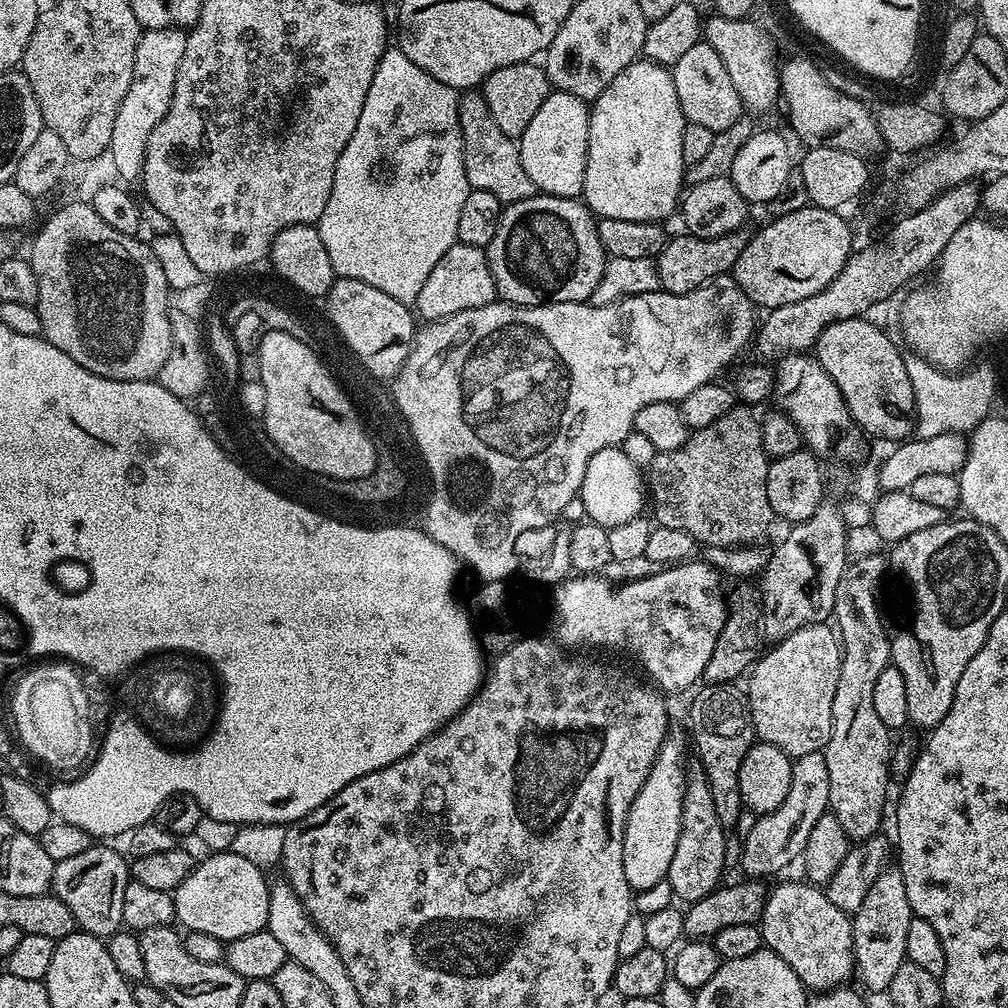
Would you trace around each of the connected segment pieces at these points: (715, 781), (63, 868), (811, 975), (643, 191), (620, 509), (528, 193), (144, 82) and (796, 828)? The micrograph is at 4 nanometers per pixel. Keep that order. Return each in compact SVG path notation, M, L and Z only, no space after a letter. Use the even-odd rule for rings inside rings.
M735 683L703 685L690 706L694 756L700 759L697 760L699 767L703 768L708 779L714 810L718 810L718 818L726 826L738 823L740 815L745 815L738 774L742 770L742 758L746 758L756 740L747 693L738 687Z
M93 846L82 850L82 854L77 854L74 858L56 861L51 891L62 902L66 902L70 914L74 914L74 922L79 931L107 938L121 931L124 923L122 897L129 879L129 861L115 847Z
M788 880L767 893L758 927L763 947L776 952L798 974L805 989L829 992L853 979L856 959L852 957L852 921L849 913L830 902L823 887Z
M637 58L602 94L597 100L591 101L588 114L588 125L590 126L590 138L588 139L588 157L586 158L586 178L584 179L584 190L582 193L583 203L600 218L622 218L626 222L664 222L671 212L677 211L682 200L682 189L686 184L686 165L682 158L682 130L686 121L682 114L682 106L678 102L678 90L674 90L674 78L671 71L663 64L655 64L643 58Z
M621 447L603 448L597 454L592 455L590 462L587 463L578 498L583 502L584 513L589 521L595 522L607 530L632 521L643 513L641 510L643 506L644 508L646 506L646 480L643 471L641 467L626 457Z
M483 95L460 96L458 122L464 139L464 169L469 189L487 190L504 206L537 195L538 189L534 182L530 182L530 174L526 174L522 166L517 141L502 134L502 129L494 122L494 118L490 118L490 106L486 106Z
M149 28L141 31L140 41L138 42L138 50L134 50L134 78L130 82L130 90L126 90L126 98L122 98L122 106L118 110L118 118L114 118L114 134L110 134L110 146L107 150L107 155L112 156L112 164L116 167L116 172L121 181L129 182L128 180L139 181L144 171L144 155L146 154L146 142L150 138L150 134L154 130L154 126L158 126L158 122L162 122L162 118L166 114L166 110L170 110L170 98L174 94L174 78L178 74L178 66L182 62L182 53L186 50L186 34L180 28L163 28L162 30L154 30Z
M823 751L804 754L793 759L790 778L789 793L782 802L782 805L772 812L761 813L750 828L742 848L740 864L747 873L747 877L758 880L767 878L766 876L774 874L784 869L790 862L796 862L806 846L806 841L810 838L810 831L820 817L827 815L829 811L830 798L830 778L827 777L826 760Z

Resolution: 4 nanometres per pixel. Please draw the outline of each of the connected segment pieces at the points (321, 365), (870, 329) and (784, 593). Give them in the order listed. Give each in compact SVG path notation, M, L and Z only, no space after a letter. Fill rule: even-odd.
M267 332L260 338L258 349L260 358L259 387L264 387L264 412L262 419L269 438L300 468L326 474L330 478L366 478L376 471L377 445L368 437L366 429L360 425L350 401L344 397L345 389L330 371L325 361L310 350L304 342L289 334Z
M864 316L835 321L820 333L814 345L814 355L838 386L839 392L851 412L852 420L859 425L863 433L869 437L872 435L876 438L886 438L892 440L891 442L902 442L913 435L912 415L915 413L916 403L910 383L910 374L906 371L906 358L882 329Z
M835 503L821 504L810 518L787 530L784 541L773 550L760 572L762 632L772 642L785 640L808 624L823 624L835 613L838 582L850 560L850 529Z

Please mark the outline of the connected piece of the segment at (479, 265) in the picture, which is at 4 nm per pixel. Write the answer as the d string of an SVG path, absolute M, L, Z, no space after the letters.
M457 242L438 258L438 266L430 270L430 278L422 285L414 308L425 321L441 320L442 314L458 314L462 310L474 310L497 303L494 274L488 265L487 251L478 246L466 246Z

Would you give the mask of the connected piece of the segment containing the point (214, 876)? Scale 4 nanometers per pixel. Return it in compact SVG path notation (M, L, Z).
M231 850L214 852L205 857L176 888L176 920L184 923L188 932L210 934L221 942L265 931L270 887L269 881L264 881L265 873L254 866L254 862L238 858L238 854Z

